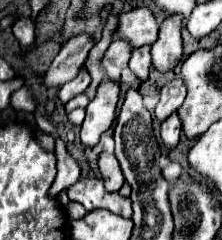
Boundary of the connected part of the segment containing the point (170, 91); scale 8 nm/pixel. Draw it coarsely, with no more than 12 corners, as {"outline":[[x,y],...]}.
{"outline":[[180,78],[160,88],[160,102],[154,110],[164,122],[184,102]]}

